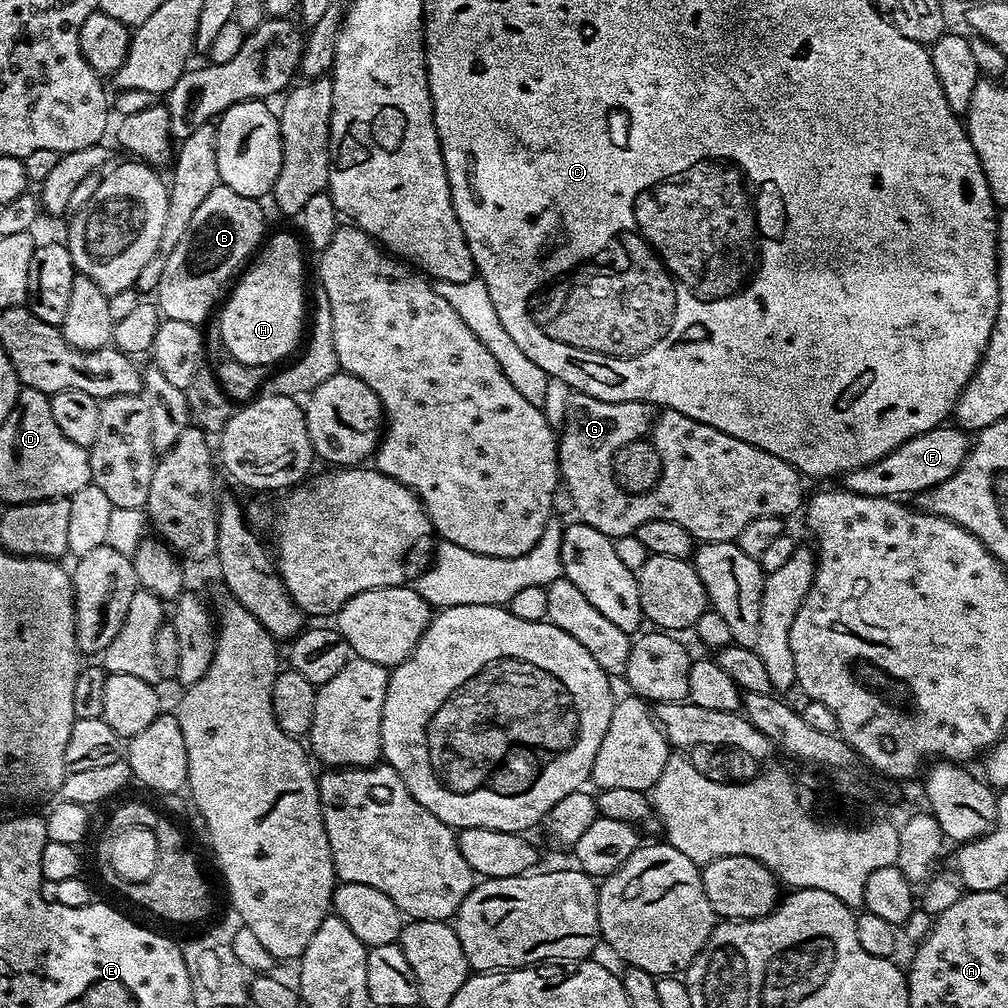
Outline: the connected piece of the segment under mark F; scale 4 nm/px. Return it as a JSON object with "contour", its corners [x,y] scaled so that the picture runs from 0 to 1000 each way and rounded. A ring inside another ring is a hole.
{"contour":[[[934,423],[919,431],[903,435],[871,458],[860,460],[835,473],[836,483],[847,490],[860,492],[883,492],[886,494],[909,494],[914,488],[922,488],[927,482],[938,478],[954,462],[960,453],[962,433],[951,423]]]}

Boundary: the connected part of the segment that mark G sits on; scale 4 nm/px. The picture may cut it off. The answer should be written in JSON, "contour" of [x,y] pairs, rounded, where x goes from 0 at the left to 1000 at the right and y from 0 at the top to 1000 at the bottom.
{"contour":[[[571,389],[570,391],[564,393],[567,394],[564,395],[563,402],[562,402],[560,405],[560,426],[557,424],[554,429],[554,443],[556,445],[556,476],[558,477],[559,483],[560,480],[562,483],[563,483],[563,492],[565,495],[567,495],[567,500],[569,503],[571,503],[572,510],[575,511],[572,512],[574,519],[589,522],[589,526],[593,526],[597,530],[601,530],[602,532],[606,532],[608,534],[612,532],[626,532],[633,526],[633,522],[637,522],[637,518],[660,516],[661,518],[673,518],[673,522],[677,522],[677,526],[681,526],[684,530],[686,530],[687,535],[691,538],[716,538],[717,536],[729,537],[730,532],[732,530],[736,530],[736,526],[740,526],[740,522],[744,522],[744,518],[748,518],[757,512],[777,512],[779,514],[785,514],[785,512],[788,511],[793,504],[795,507],[796,501],[799,499],[800,488],[798,492],[797,480],[799,477],[796,475],[795,469],[791,468],[789,462],[780,459],[776,454],[772,454],[760,446],[744,442],[740,438],[736,438],[732,435],[728,435],[724,431],[720,431],[708,423],[700,423],[696,419],[692,419],[688,415],[685,415],[681,411],[677,411],[668,405],[654,405],[649,401],[639,401],[636,397],[626,397],[625,399],[601,399],[600,397],[594,397],[588,393],[583,393],[580,391],[580,389]]]}

